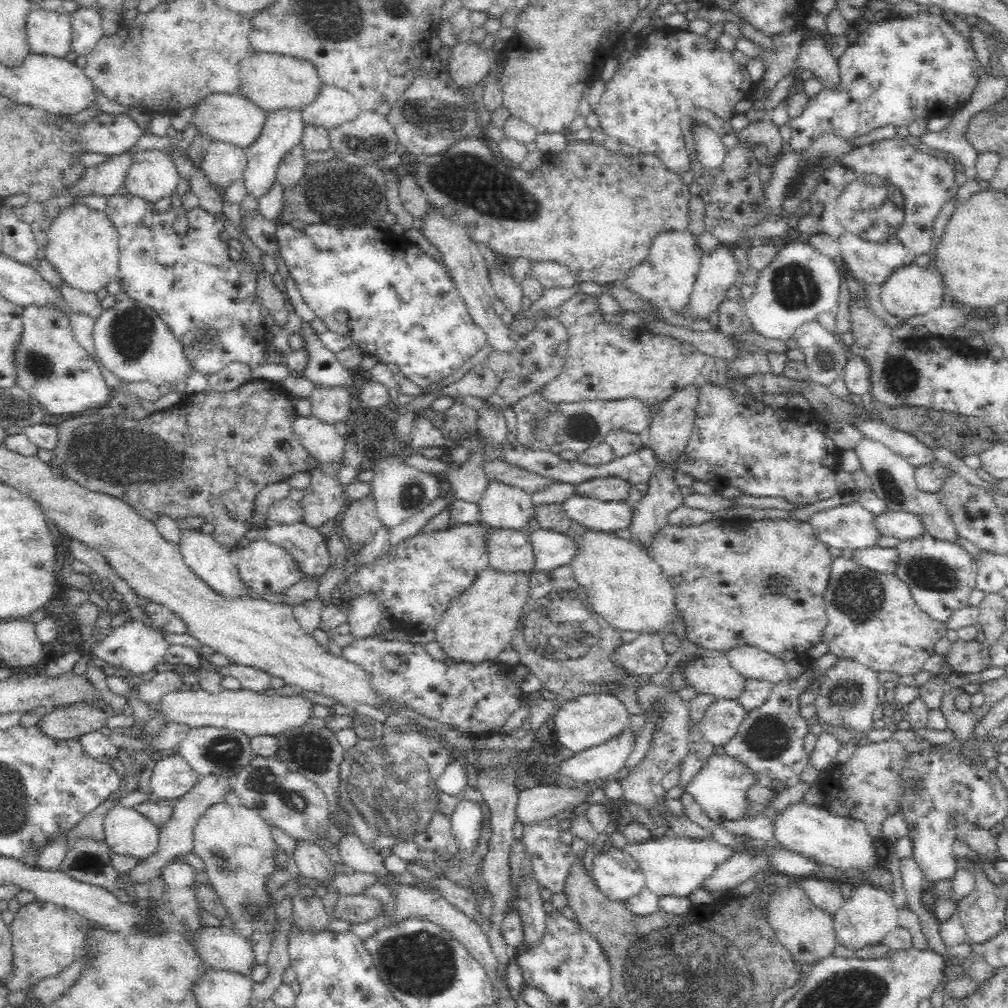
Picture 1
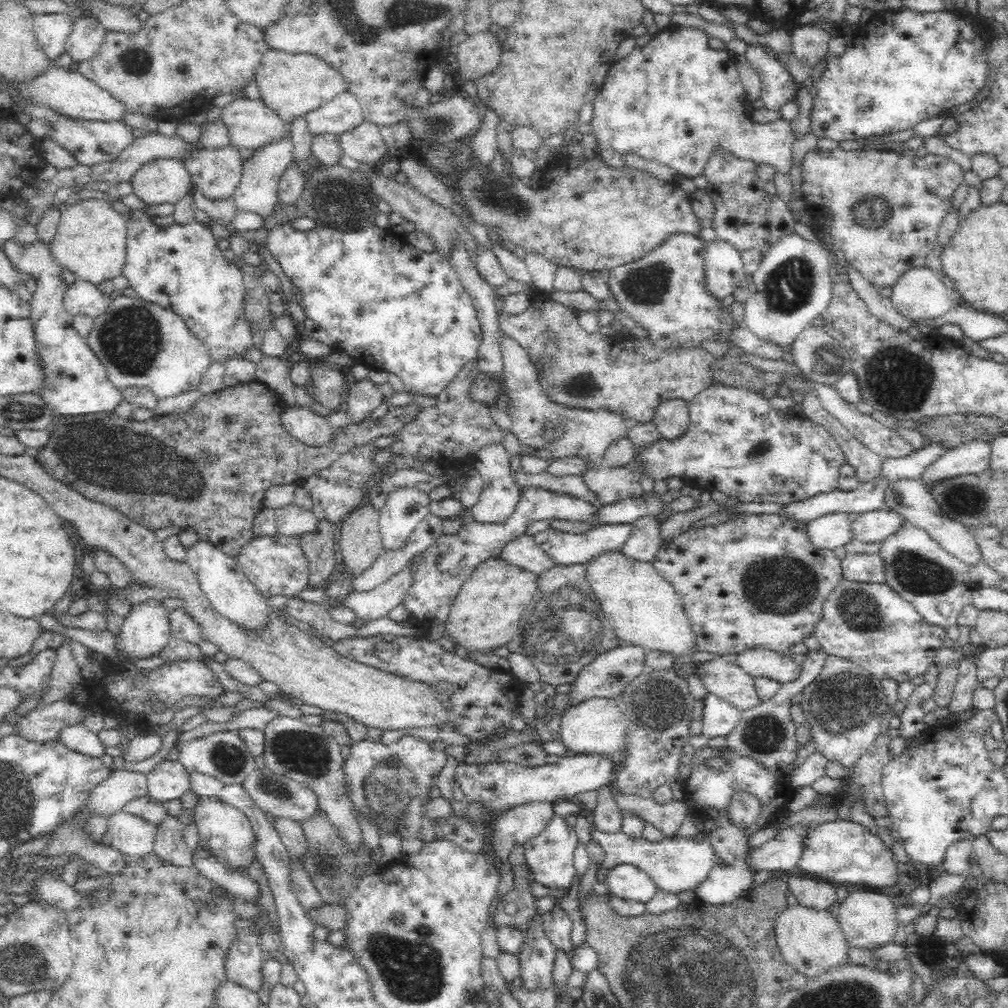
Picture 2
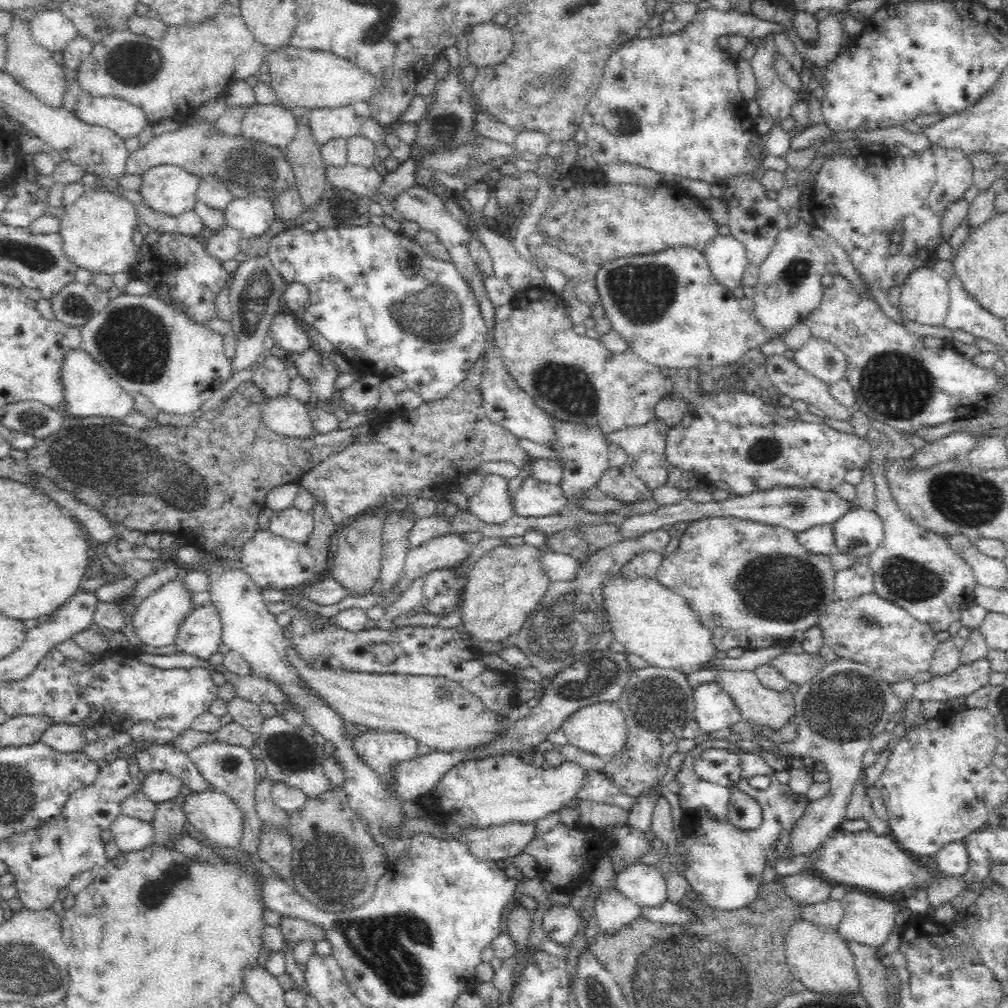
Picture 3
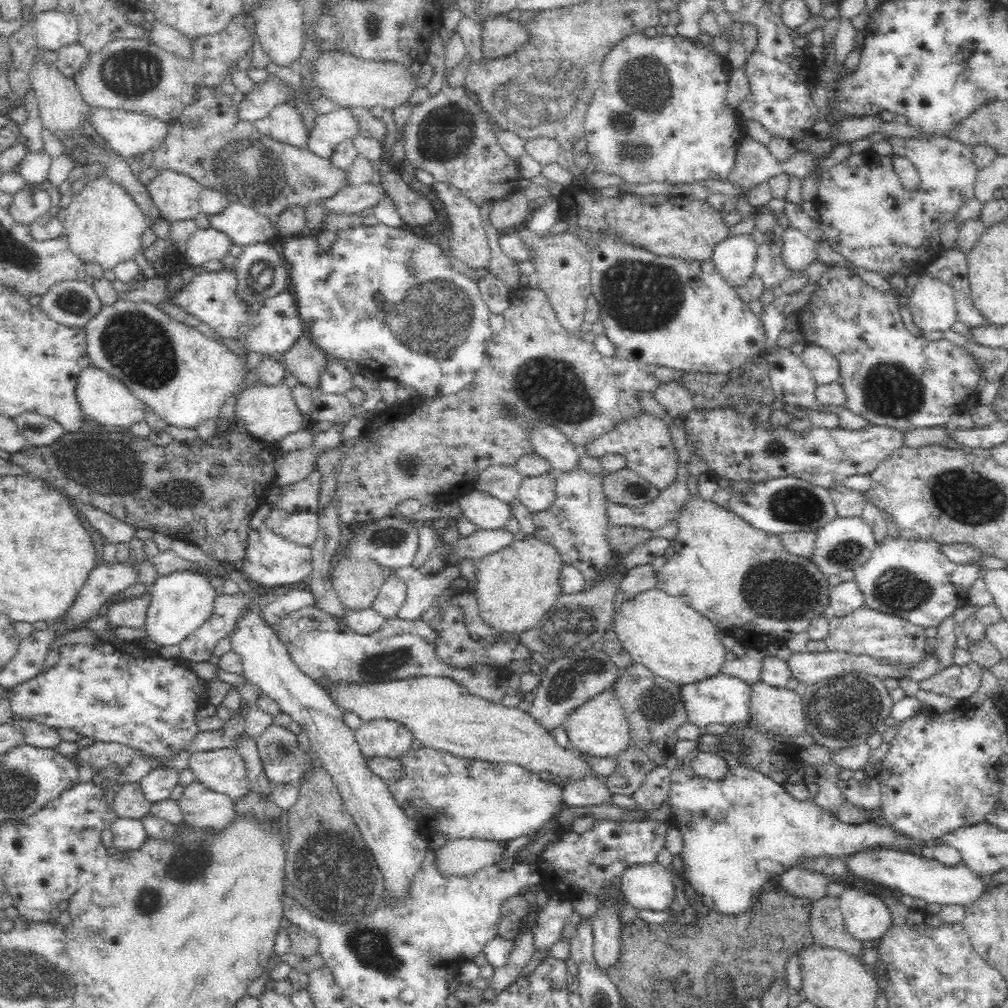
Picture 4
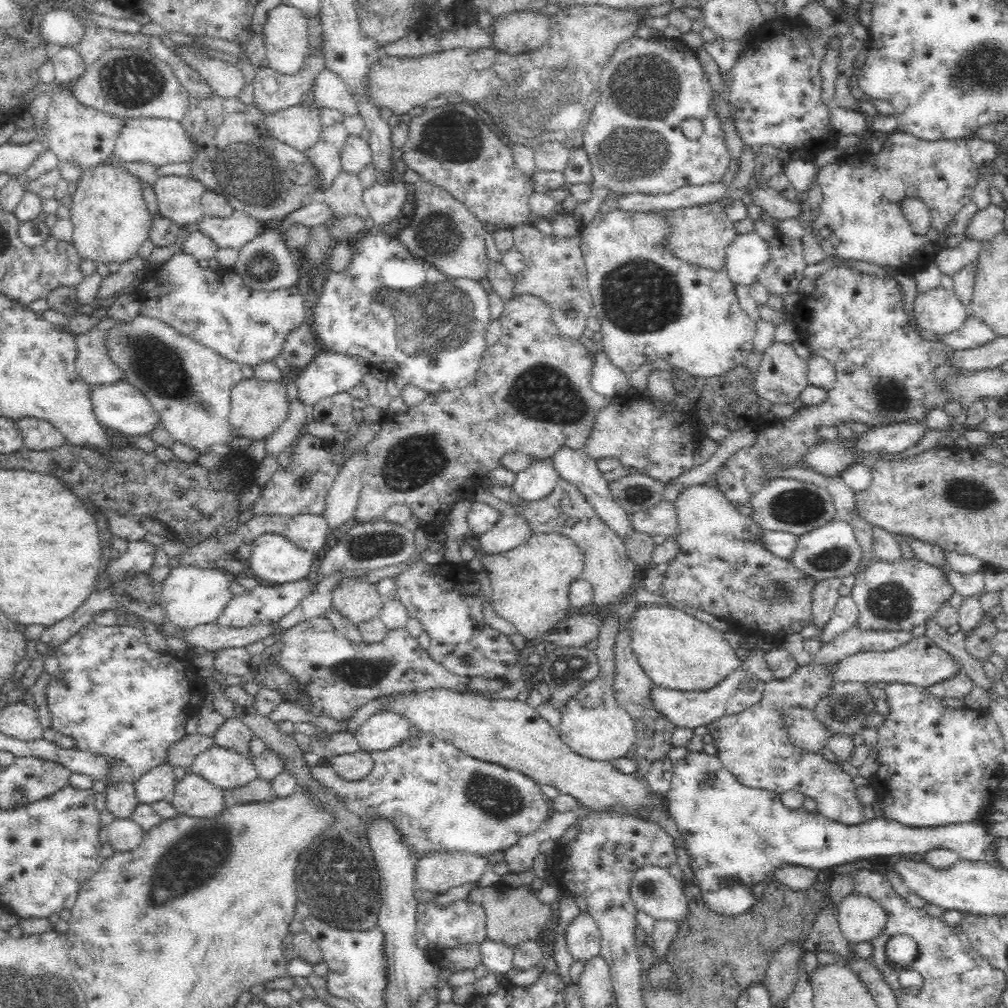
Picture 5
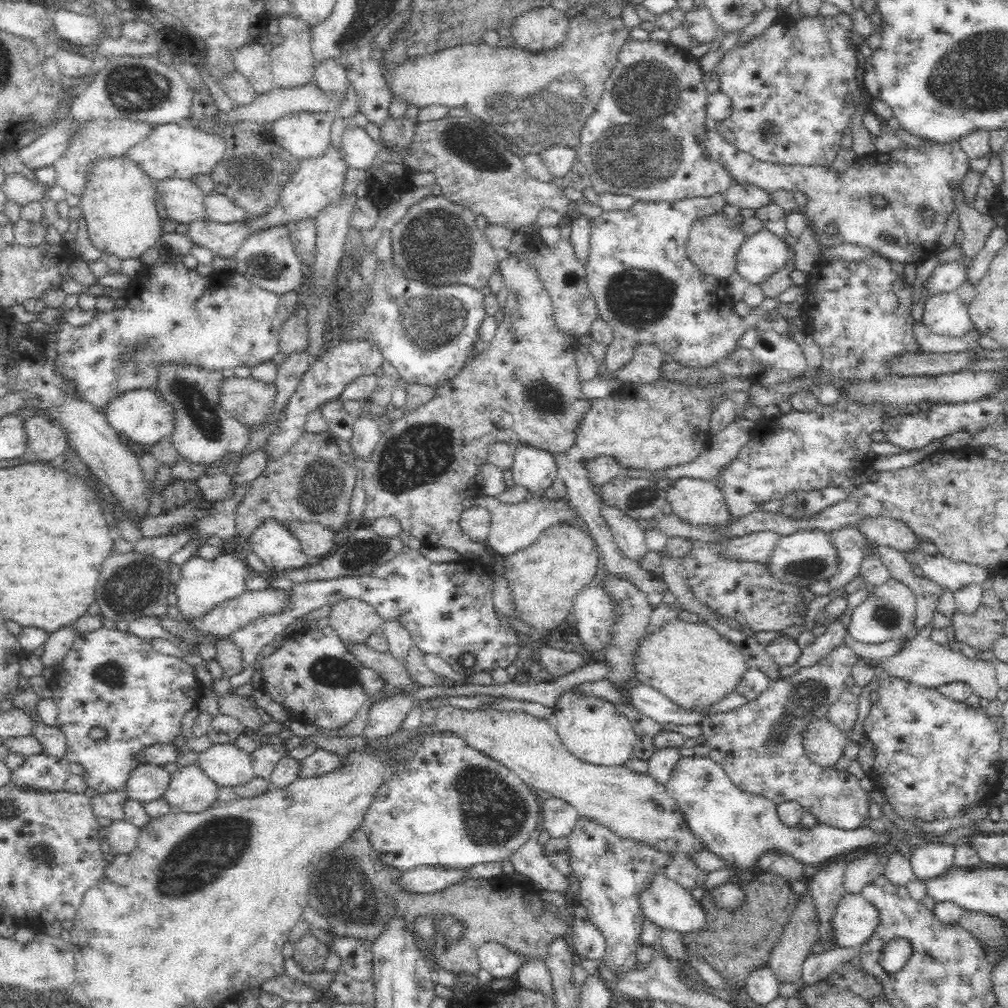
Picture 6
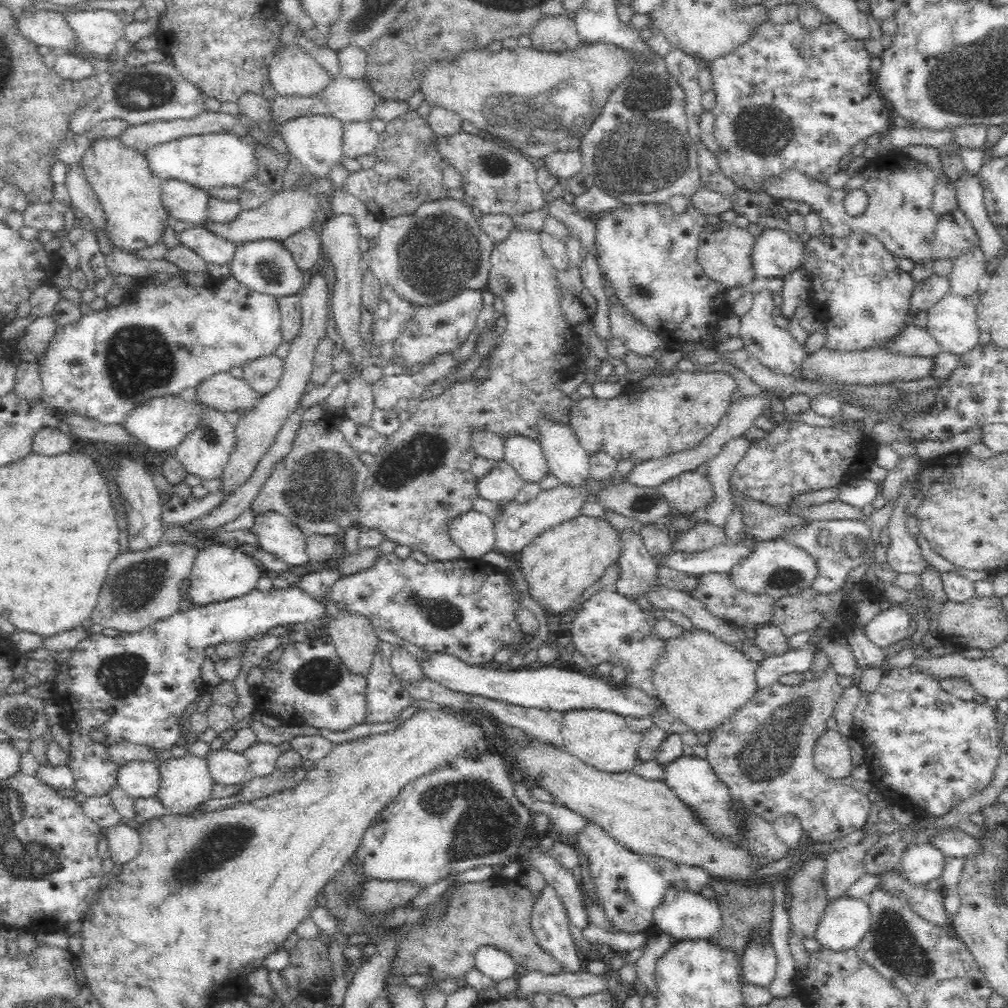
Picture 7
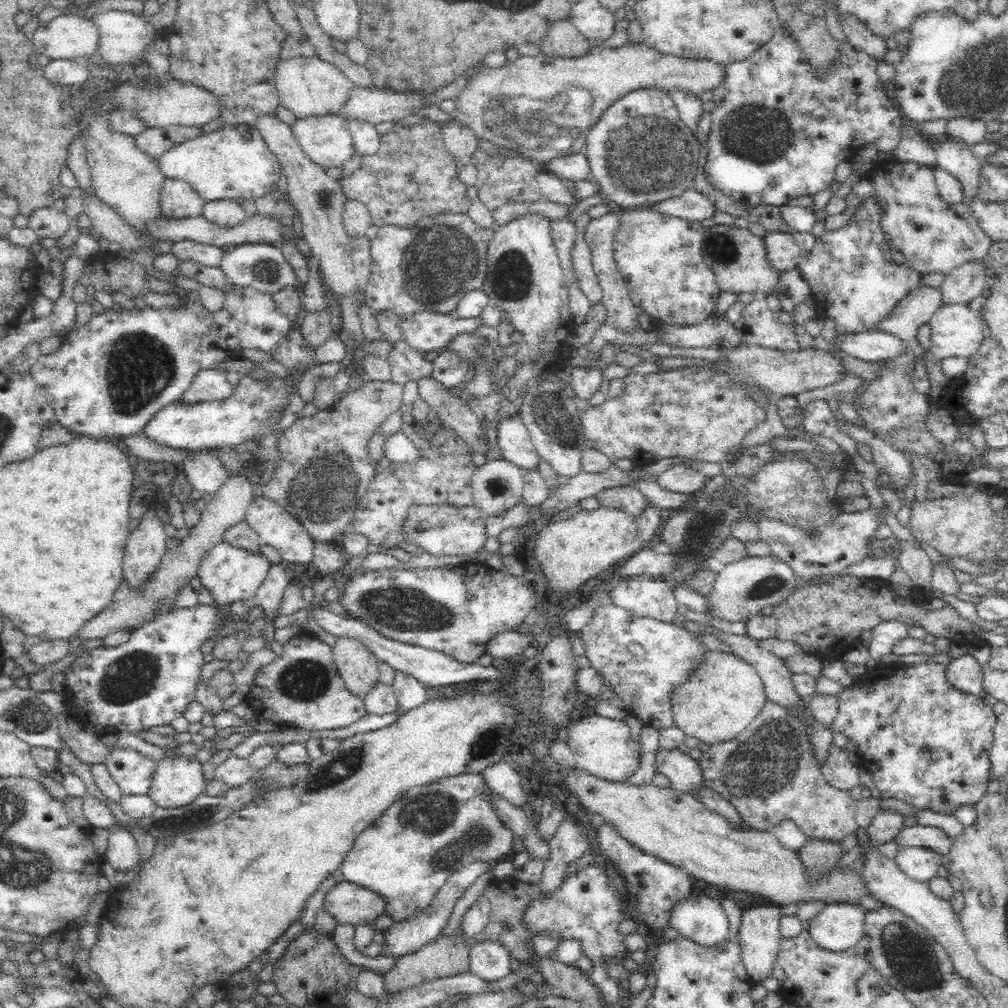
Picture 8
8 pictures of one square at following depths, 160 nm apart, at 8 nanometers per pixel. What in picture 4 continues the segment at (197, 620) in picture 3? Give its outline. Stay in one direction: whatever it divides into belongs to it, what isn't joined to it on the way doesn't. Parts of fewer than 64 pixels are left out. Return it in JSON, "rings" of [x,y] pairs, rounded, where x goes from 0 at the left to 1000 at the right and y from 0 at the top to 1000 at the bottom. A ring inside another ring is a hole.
{"rings":[[[239,588],[214,589],[208,611],[179,637],[177,653],[192,657],[206,656],[212,649],[214,639],[227,631],[234,614],[248,600],[250,595]]]}

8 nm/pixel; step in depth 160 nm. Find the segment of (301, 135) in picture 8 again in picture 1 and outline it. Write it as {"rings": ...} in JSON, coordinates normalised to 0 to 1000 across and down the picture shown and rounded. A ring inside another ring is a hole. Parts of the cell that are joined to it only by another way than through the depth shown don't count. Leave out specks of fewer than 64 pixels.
{"rings":[[[236,91],[210,92],[196,98],[190,104],[190,125],[196,134],[204,134],[210,140],[233,143],[238,147],[246,147],[256,135],[258,126],[262,121],[264,111],[246,101]]]}

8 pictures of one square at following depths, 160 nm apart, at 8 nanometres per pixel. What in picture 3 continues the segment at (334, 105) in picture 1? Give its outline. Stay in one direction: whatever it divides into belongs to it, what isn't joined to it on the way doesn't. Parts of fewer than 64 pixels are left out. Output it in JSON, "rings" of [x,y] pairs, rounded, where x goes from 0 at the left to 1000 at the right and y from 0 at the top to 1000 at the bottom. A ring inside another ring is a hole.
{"rings":[[[351,100],[336,106],[307,109],[305,121],[311,138],[317,145],[328,137],[355,134],[365,117],[364,100]]]}

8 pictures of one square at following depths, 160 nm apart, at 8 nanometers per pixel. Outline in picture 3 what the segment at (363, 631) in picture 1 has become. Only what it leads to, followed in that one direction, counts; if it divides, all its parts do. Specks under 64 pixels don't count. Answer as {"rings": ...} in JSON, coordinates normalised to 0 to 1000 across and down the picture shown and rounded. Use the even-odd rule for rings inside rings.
{"rings":[[[454,528],[431,533],[414,543],[409,543],[404,548],[392,578],[386,584],[379,585],[372,601],[384,604],[407,583],[411,575],[420,573],[432,563],[449,561],[464,554],[467,547],[467,539],[464,539],[458,533],[458,529]]]}

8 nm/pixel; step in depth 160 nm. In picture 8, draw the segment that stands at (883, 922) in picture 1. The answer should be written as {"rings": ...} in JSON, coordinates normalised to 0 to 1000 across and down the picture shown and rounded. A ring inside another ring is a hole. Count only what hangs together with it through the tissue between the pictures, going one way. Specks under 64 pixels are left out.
{"rings":[[[823,896],[805,911],[803,926],[817,942],[835,944],[857,929],[859,903],[851,896]]]}

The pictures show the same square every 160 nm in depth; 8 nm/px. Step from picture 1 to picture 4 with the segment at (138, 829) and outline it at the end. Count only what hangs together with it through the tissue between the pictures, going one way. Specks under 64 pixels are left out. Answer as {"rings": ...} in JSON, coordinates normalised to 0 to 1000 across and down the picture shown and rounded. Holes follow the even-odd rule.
{"rings":[[[117,811],[109,817],[112,839],[120,844],[133,844],[140,841],[148,827],[140,813]]]}

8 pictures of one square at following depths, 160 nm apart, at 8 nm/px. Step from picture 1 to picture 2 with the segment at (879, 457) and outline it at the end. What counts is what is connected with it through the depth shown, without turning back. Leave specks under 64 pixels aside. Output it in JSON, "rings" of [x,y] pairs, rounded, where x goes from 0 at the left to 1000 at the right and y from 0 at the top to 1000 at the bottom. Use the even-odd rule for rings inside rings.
{"rings":[[[893,473],[888,477],[879,481],[875,494],[876,503],[892,508],[894,512],[913,526],[919,528],[923,534],[926,534],[938,548],[949,552],[956,557],[960,562],[968,562],[970,558],[974,557],[972,547],[966,535],[961,531],[959,524],[954,518],[939,512],[937,507],[933,505],[931,497],[927,495],[925,487],[920,483],[914,475],[907,473]]]}

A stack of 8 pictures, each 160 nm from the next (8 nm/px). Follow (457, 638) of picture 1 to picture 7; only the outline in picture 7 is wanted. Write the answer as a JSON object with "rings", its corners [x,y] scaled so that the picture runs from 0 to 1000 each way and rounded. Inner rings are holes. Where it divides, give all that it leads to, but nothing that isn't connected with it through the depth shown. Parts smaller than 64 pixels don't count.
{"rings":[[[581,511],[538,528],[513,552],[524,591],[538,601],[542,610],[552,611],[563,605],[577,589],[588,585],[601,563],[612,557],[616,543],[612,528],[601,516]]]}

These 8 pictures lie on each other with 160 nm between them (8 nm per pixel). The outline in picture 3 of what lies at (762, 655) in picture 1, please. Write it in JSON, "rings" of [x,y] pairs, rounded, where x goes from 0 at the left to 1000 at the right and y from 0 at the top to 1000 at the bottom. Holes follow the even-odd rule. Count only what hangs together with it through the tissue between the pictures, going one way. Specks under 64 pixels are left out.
{"rings":[[[782,646],[765,653],[761,659],[769,663],[782,677],[794,681],[816,662],[816,655],[813,650]]]}

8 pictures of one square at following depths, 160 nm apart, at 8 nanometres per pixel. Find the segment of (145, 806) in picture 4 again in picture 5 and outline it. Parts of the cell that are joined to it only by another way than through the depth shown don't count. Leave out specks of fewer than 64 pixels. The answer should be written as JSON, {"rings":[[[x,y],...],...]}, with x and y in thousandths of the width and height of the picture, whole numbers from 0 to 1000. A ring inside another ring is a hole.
{"rings":[[[117,775],[106,779],[103,788],[106,792],[105,802],[114,812],[127,813],[140,798],[133,777],[128,775]]]}

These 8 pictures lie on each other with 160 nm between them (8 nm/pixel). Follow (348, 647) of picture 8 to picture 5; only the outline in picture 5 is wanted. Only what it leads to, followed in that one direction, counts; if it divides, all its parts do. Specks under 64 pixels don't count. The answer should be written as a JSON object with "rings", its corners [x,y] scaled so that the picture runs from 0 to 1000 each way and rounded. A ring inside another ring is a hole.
{"rings":[[[339,575],[329,587],[329,601],[355,619],[375,612],[382,592],[375,588],[373,579],[361,575]]]}

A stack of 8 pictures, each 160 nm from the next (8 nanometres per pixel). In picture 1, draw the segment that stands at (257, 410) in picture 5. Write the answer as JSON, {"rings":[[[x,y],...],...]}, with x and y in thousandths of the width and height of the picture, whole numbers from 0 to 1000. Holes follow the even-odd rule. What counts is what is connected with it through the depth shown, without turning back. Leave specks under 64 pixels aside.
{"rings":[[[296,413],[291,428],[295,438],[305,446],[315,461],[340,458],[344,432],[331,428],[331,423],[315,417],[313,413]]]}

